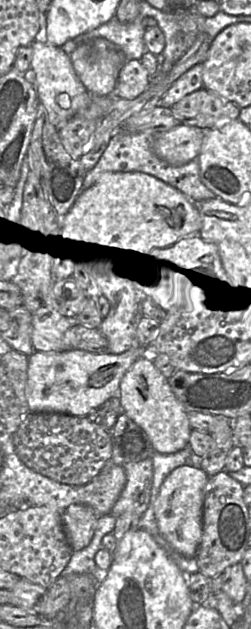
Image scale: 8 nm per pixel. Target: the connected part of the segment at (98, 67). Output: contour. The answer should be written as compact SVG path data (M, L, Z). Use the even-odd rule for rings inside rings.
M102 37L80 43L71 52L70 60L83 85L95 95L108 95L114 91L119 73L127 61L123 52L114 43Z

